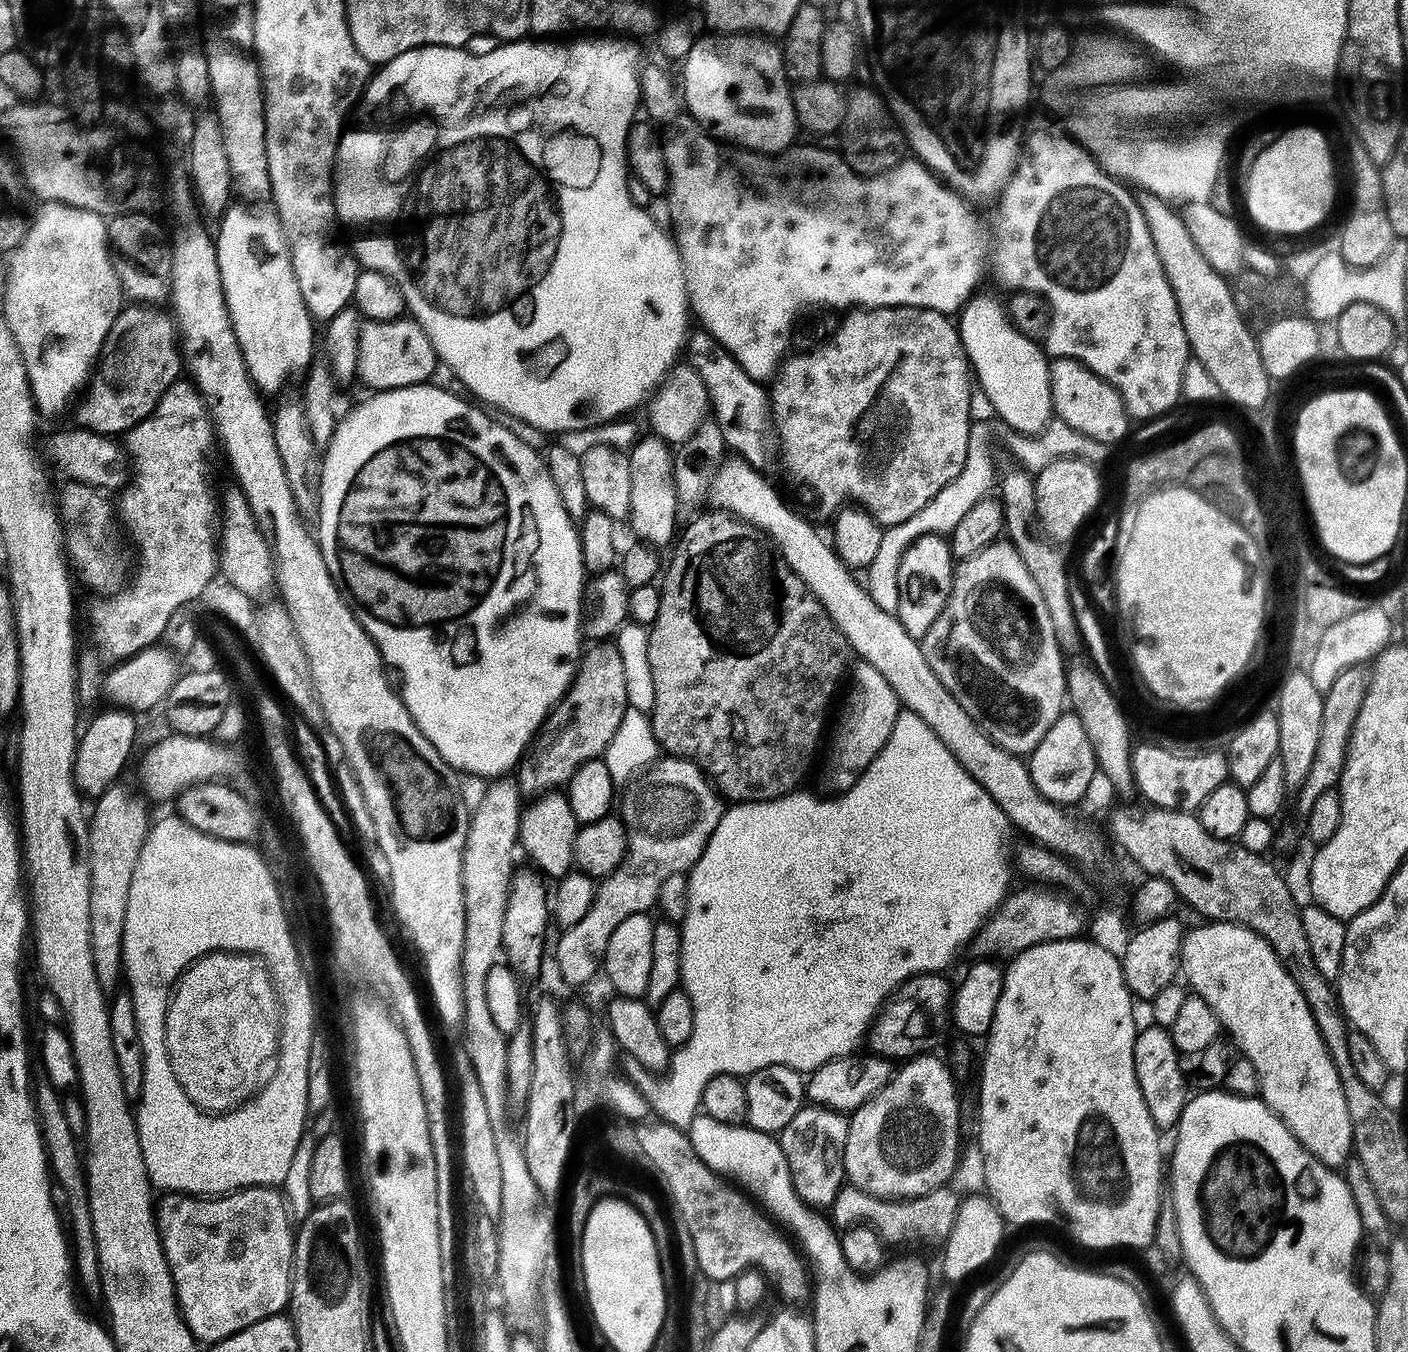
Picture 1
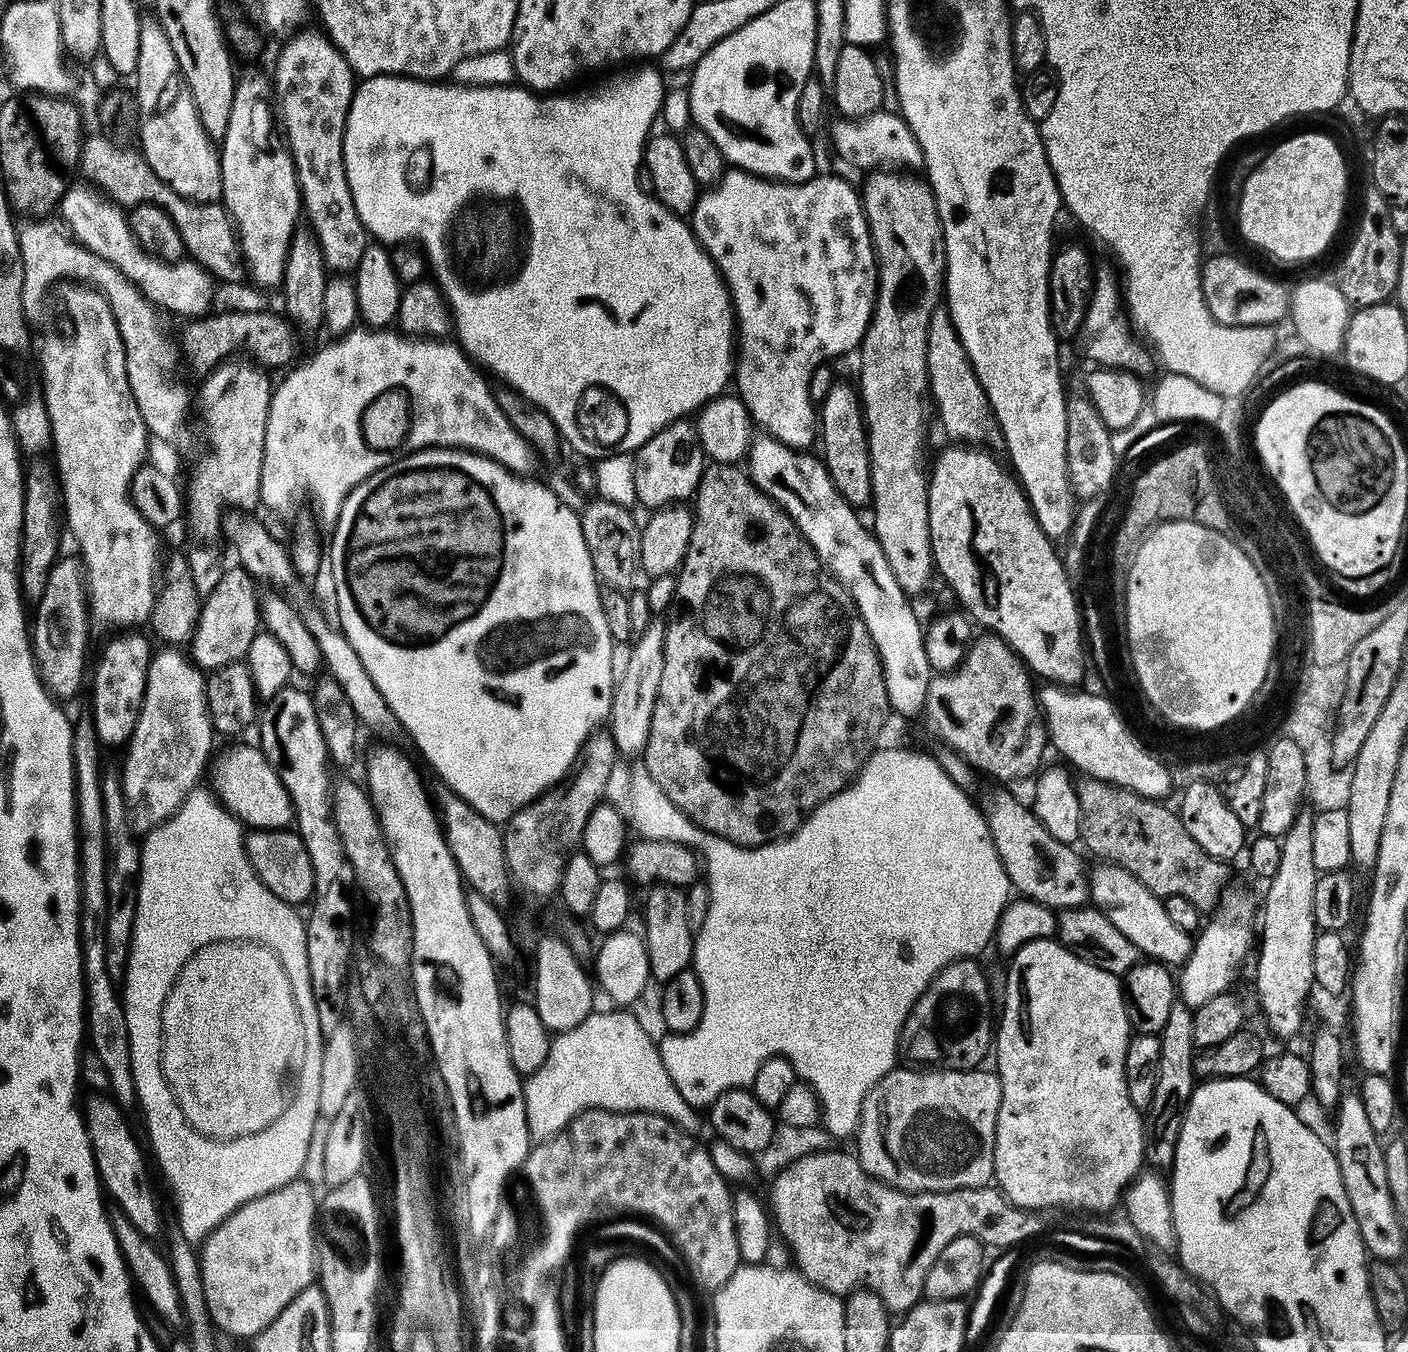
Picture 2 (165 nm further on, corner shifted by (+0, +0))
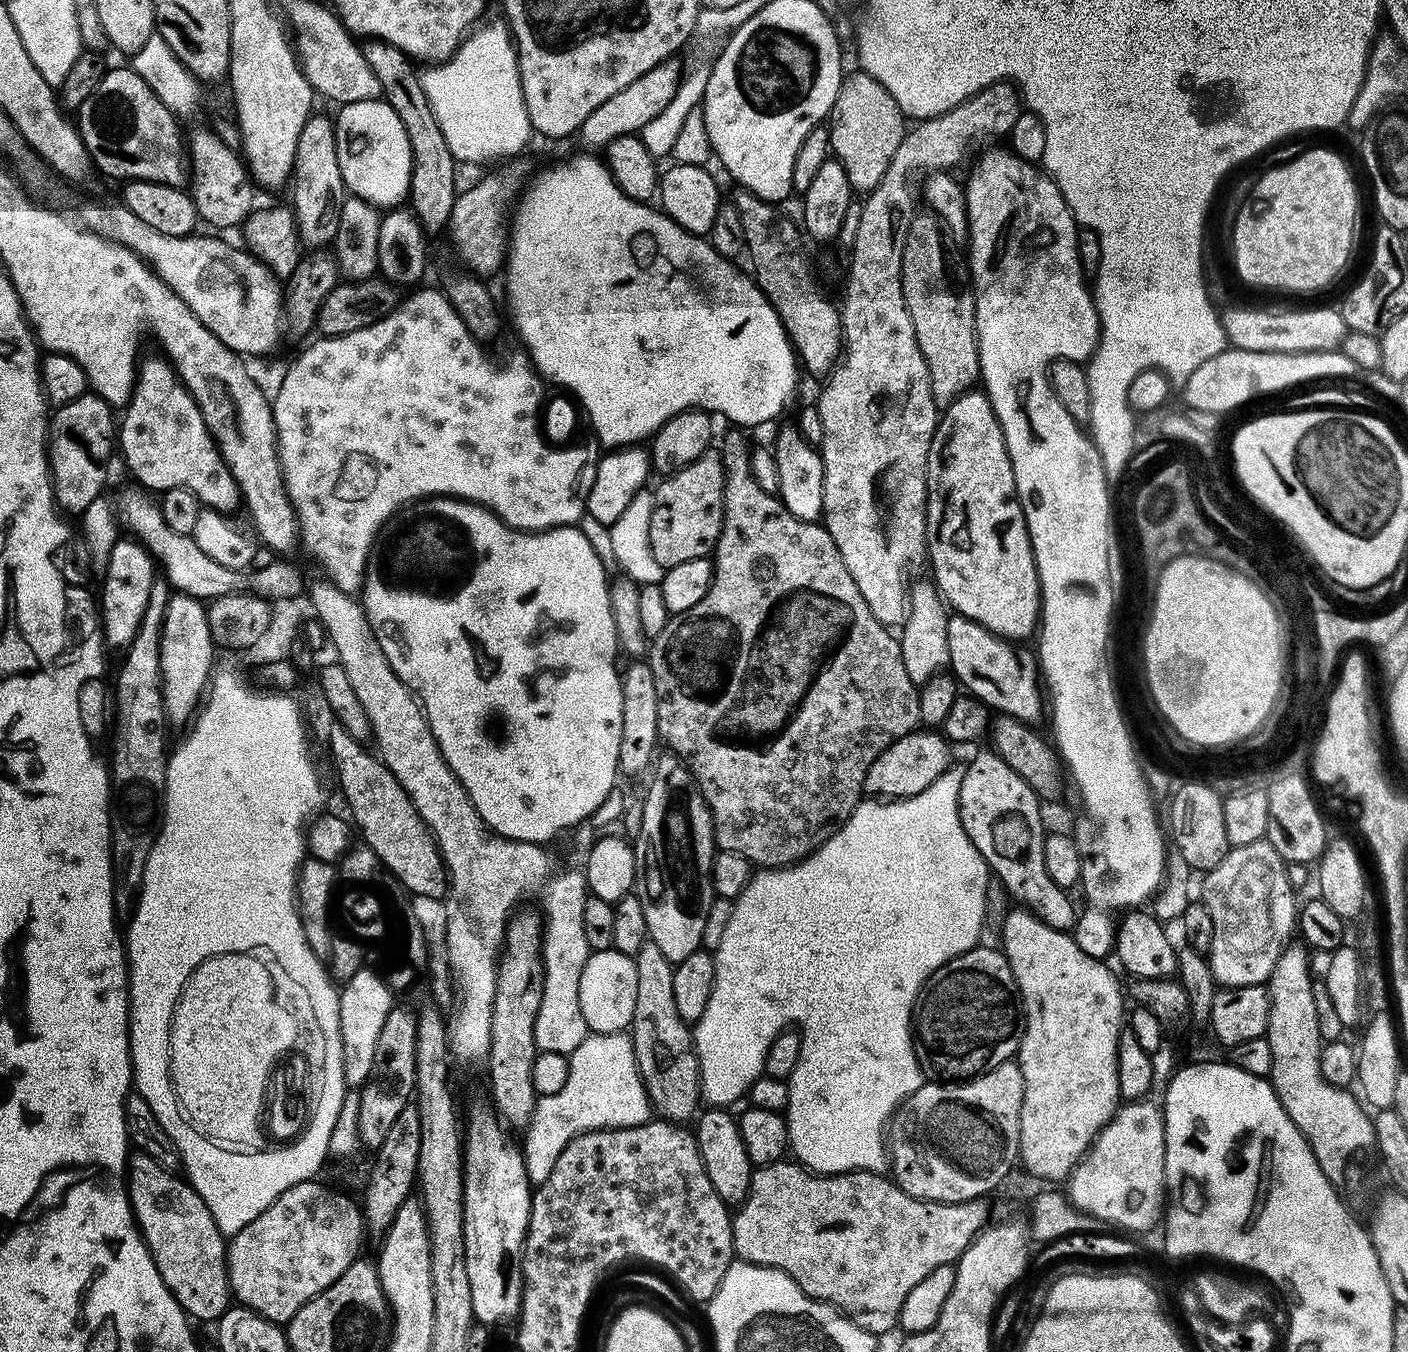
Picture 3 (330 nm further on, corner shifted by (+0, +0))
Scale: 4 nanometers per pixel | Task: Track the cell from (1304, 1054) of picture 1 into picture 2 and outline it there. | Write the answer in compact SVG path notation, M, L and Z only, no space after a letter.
M1100 862L1096 869L1091 869L1088 877L1088 890L1090 900L1095 907L1106 914L1106 918L1110 918L1110 922L1114 922L1114 926L1118 926L1118 930L1122 930L1122 934L1126 934L1126 938L1130 938L1130 942L1134 942L1134 946L1147 959L1155 960L1165 966L1181 966L1184 965L1188 956L1192 952L1193 937L1190 932L1183 929L1181 925L1175 925L1173 919L1169 917L1164 909L1164 900L1156 896L1150 889L1143 884L1137 876L1130 874L1122 866L1109 862Z

